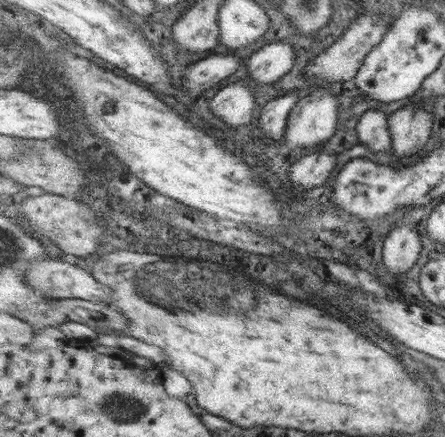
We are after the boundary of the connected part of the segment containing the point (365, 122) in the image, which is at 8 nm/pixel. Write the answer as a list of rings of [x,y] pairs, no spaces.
[[[367,111],[359,120],[357,131],[360,143],[370,148],[373,153],[392,149],[393,136],[387,115],[383,111]]]

